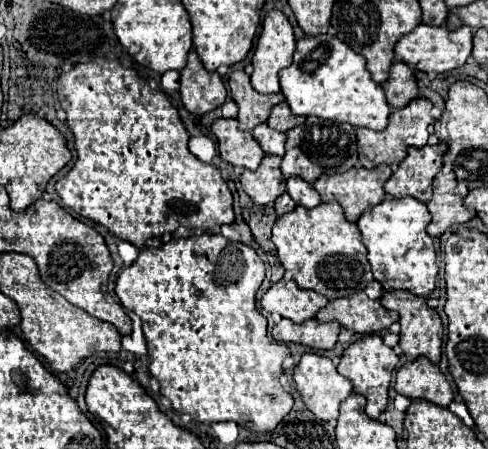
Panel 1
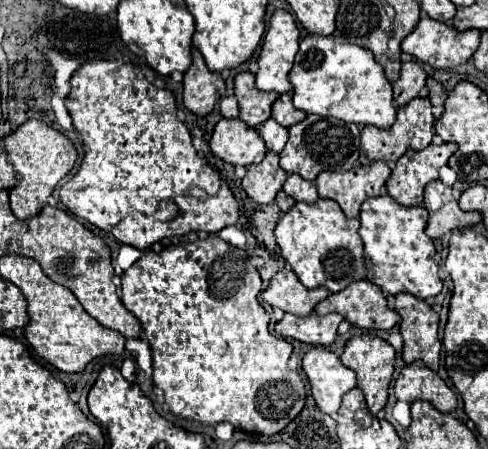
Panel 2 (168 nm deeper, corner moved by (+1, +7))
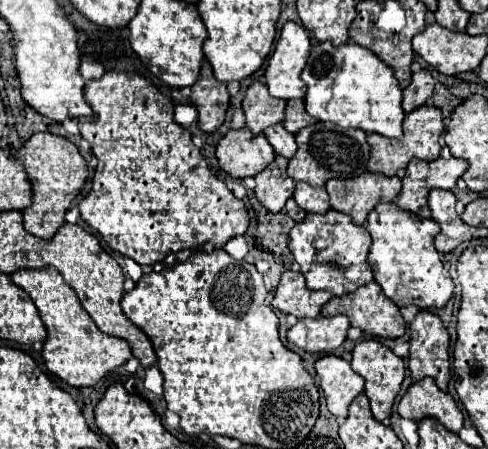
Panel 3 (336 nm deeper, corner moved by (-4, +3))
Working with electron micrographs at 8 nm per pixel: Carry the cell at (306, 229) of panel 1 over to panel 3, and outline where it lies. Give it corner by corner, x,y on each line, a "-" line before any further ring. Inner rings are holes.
330,209
324,215
308,213
304,221
296,223
290,231
290,251
300,265
308,289
324,289
332,295
346,295
372,281
372,271
366,261
370,249
370,233
354,225
350,215

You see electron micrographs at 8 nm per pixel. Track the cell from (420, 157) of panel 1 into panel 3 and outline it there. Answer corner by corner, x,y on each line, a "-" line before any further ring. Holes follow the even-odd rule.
438,157
430,163
422,159
412,159
402,177
402,191
396,199
400,209
412,211
420,217
430,217
428,195
432,189
452,191
456,181
466,173
466,161
450,157

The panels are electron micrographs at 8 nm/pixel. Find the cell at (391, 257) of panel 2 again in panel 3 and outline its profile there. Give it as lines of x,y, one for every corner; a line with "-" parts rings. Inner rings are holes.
378,203
368,215
366,229
372,235
368,263
374,281
382,287
386,297
390,297
398,307
416,305
422,311
440,309
450,301
454,281
440,261
440,253
434,249
434,237
440,231
436,221
398,209
396,203

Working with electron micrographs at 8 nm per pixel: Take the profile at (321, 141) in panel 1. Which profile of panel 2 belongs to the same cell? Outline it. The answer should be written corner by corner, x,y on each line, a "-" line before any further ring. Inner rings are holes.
307,115
305,121
289,127
289,141
281,151
281,169
313,181
321,171
349,171
359,159
359,127
355,123
331,121
327,117

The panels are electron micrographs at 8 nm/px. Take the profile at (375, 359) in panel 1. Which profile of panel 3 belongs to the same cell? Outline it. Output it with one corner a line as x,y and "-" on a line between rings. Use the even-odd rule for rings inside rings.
368,339
368,341
360,341
356,343
354,351
352,351
352,369
364,377
366,387
364,393
370,399
370,407
372,407
372,415
378,421
384,421
390,417
392,413
392,405
400,393
400,385
404,381
404,361
400,357
396,357
388,347
384,347
382,343

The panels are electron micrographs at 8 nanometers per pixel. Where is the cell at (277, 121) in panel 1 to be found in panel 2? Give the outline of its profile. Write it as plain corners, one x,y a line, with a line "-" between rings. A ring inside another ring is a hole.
291,93
279,95
279,99
273,103
273,113
271,113
271,117
273,117
279,125
283,125
283,127
291,127
291,125
303,121
305,115
307,115
305,111
293,107
293,103
291,103

